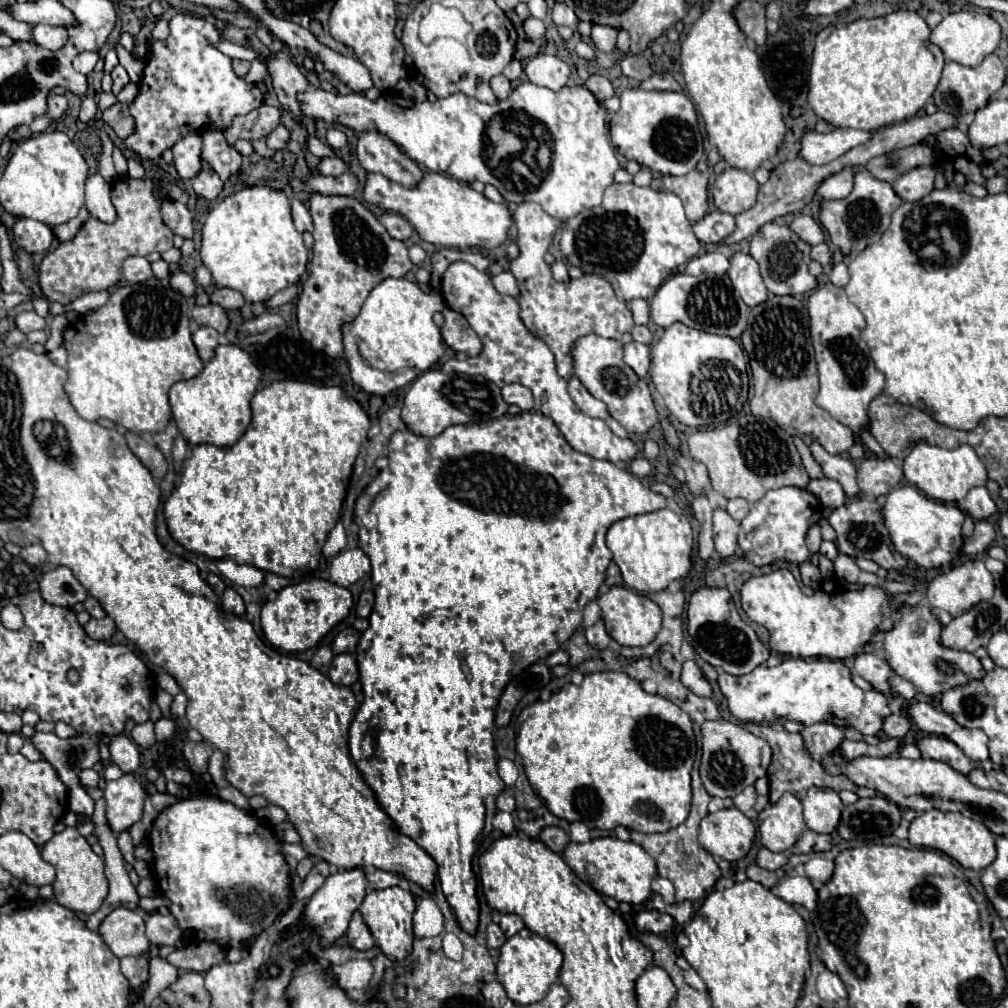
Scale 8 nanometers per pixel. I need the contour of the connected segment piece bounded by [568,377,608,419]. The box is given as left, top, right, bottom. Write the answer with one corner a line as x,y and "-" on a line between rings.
572,377
568,381
568,391
570,391
570,397
574,399
574,403
578,405
578,409
588,415
588,417
596,417
596,419
606,419
608,417
608,411
606,411
606,405
602,401
598,401
596,397
592,397
588,393
588,389
580,383
578,377

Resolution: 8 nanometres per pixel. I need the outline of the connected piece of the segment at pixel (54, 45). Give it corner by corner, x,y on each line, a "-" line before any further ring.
36,25
34,27
34,41
50,51
58,51
68,41
68,31
64,27
52,27
52,25

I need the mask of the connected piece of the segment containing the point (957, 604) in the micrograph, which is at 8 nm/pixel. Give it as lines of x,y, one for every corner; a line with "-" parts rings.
970,559
954,569
950,569
948,573
940,573
930,585
928,585
928,601
932,609
942,609
948,611
952,617
962,615
964,611
968,611
970,607
974,607
980,601
990,599
994,593
994,579
992,573
984,567
984,561
980,559

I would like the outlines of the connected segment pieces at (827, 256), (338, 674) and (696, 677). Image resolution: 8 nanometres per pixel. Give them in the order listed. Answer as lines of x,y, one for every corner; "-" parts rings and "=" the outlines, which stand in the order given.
820,243
816,247
812,247
812,259
822,263
822,265
830,265
832,263
832,253
830,253
830,247
826,243
=
342,653
336,655
332,665
330,665
330,673
328,677
336,683
336,685
346,685
350,687
352,683
358,681
358,663
354,659
354,655
350,653
=
686,661
682,667
682,683
698,697
712,697
712,685
694,661

